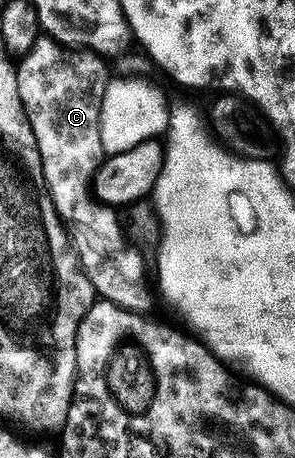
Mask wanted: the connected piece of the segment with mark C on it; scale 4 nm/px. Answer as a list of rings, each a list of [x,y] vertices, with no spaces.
[[[40,37],[34,47],[17,64],[18,88],[20,101],[24,105],[24,113],[28,117],[28,125],[32,125],[32,133],[36,137],[36,145],[42,158],[42,172],[46,188],[50,191],[52,205],[61,217],[63,224],[72,236],[74,250],[92,281],[95,292],[109,303],[114,303],[123,311],[149,312],[154,303],[154,295],[142,278],[146,275],[146,263],[137,246],[128,244],[128,235],[124,223],[118,220],[119,212],[115,208],[99,203],[92,194],[91,183],[101,165],[104,152],[100,141],[100,109],[104,101],[104,93],[108,82],[106,75],[107,60],[87,50],[69,49],[49,37]]]

